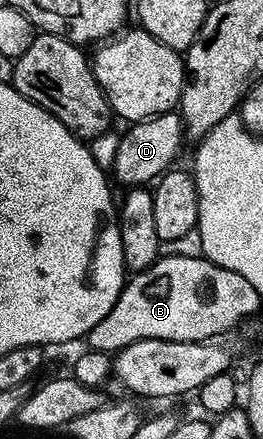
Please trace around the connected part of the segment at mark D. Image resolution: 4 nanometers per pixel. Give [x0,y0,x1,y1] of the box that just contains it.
[112,111,186,189]

